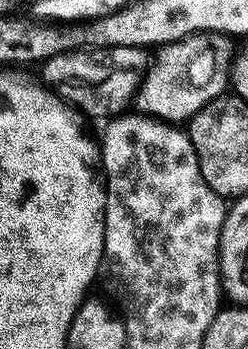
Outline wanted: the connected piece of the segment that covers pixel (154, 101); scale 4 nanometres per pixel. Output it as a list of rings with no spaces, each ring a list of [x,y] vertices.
[[[196,32],[177,42],[158,45],[144,69],[144,76],[133,97],[133,104],[145,116],[174,126],[190,121],[213,98],[224,95],[230,81],[230,37],[220,32]]]

